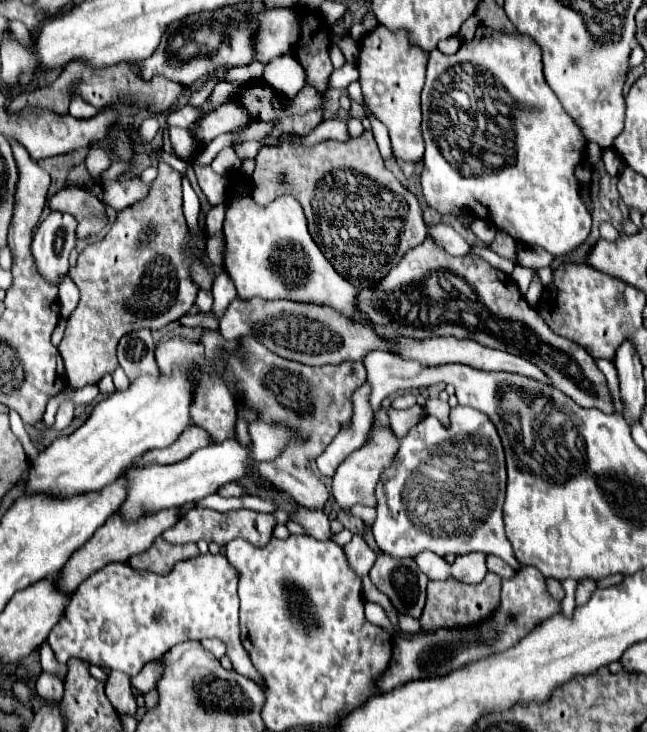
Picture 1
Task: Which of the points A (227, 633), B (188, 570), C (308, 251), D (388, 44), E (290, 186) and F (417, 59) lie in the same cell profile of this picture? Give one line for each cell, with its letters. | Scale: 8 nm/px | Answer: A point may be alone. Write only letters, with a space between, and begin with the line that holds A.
A B
C
D F
E

